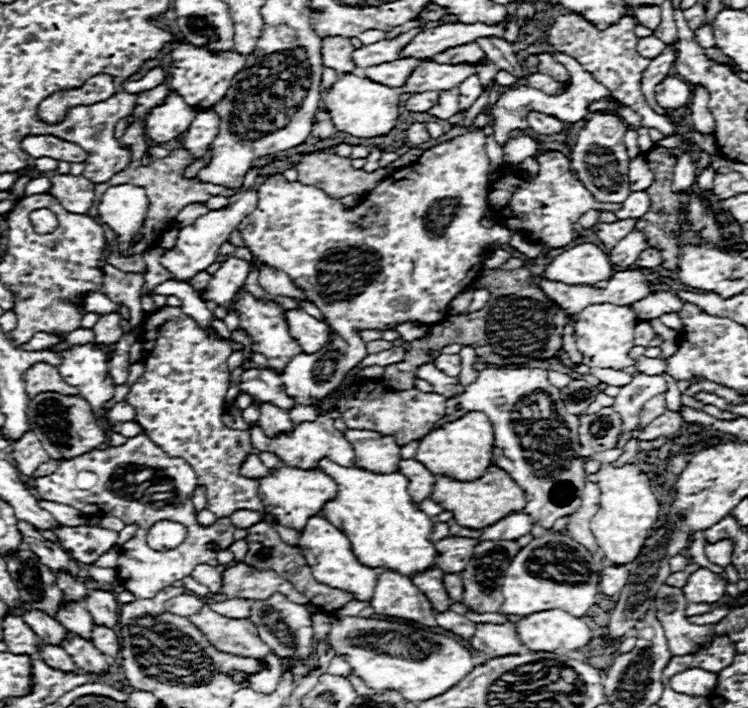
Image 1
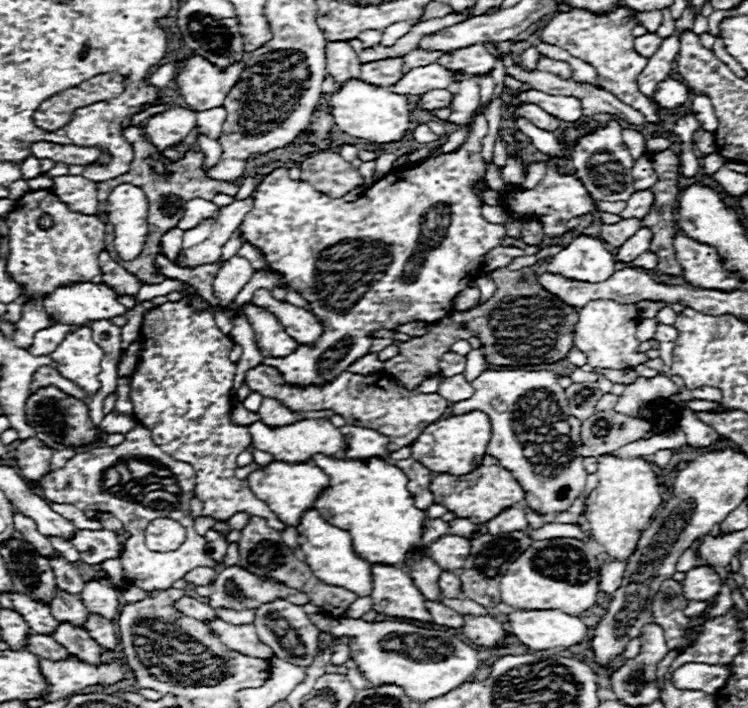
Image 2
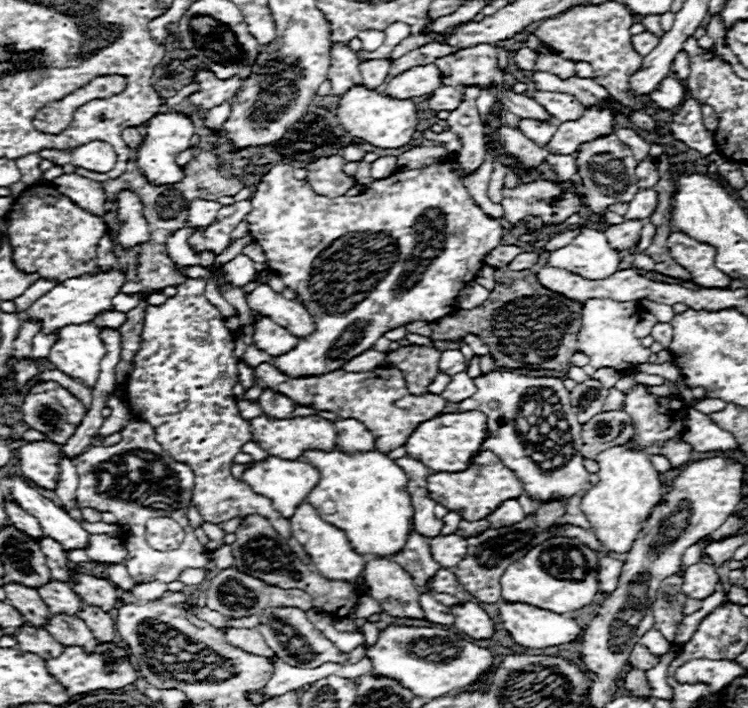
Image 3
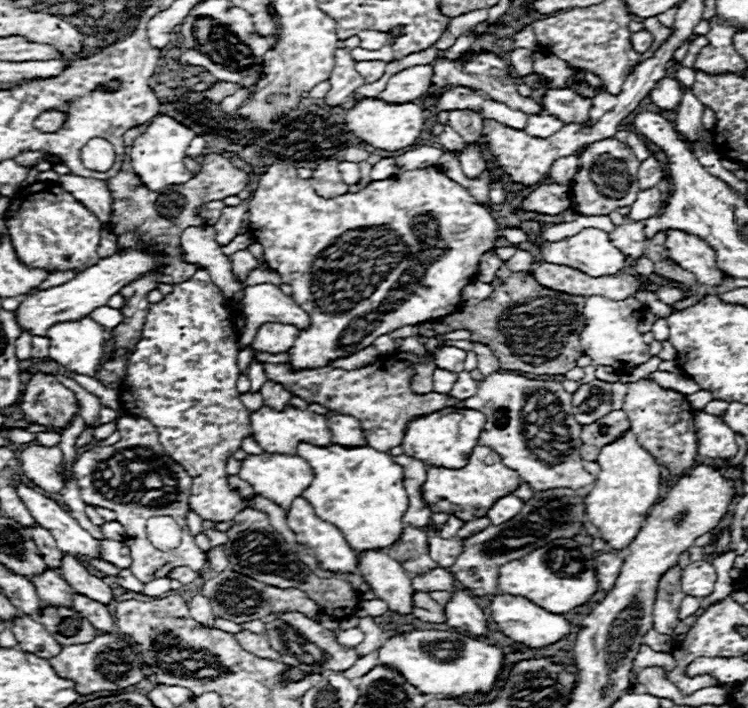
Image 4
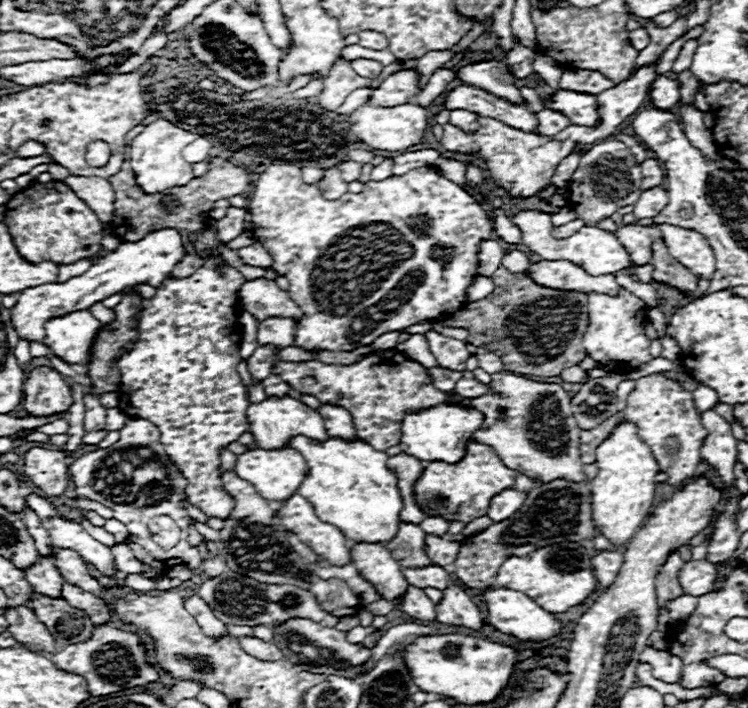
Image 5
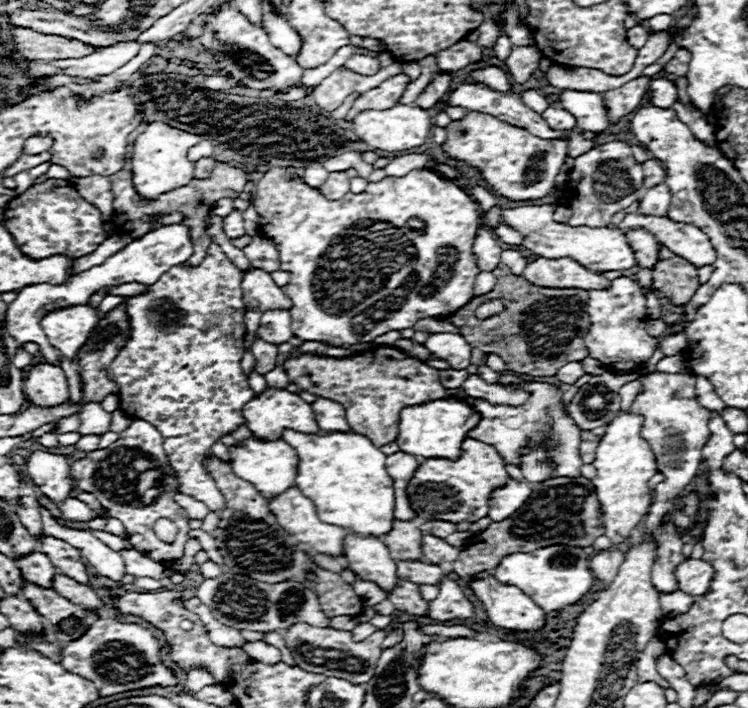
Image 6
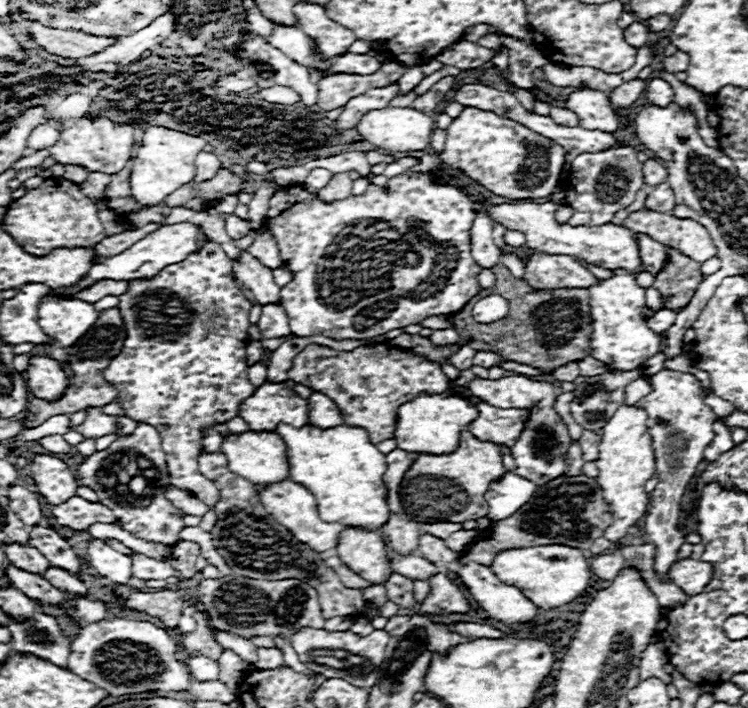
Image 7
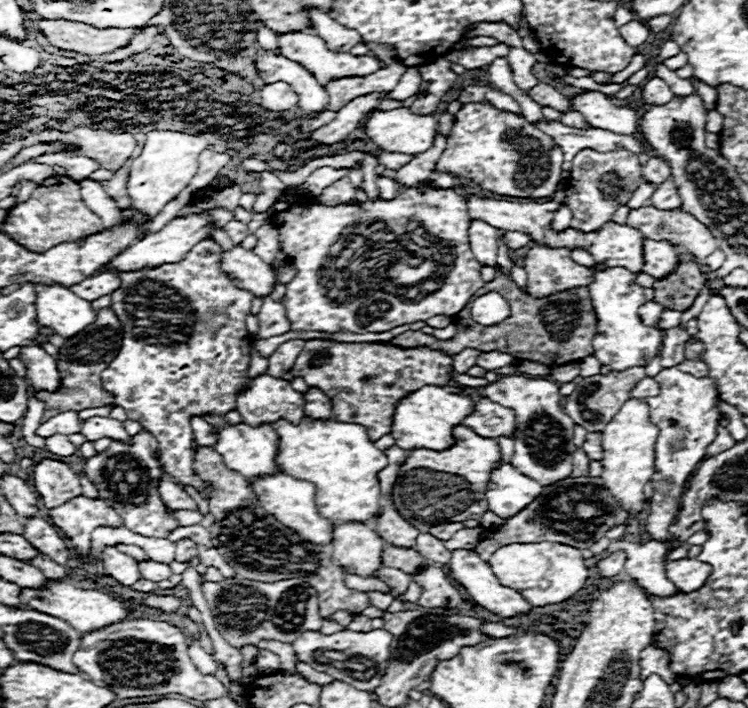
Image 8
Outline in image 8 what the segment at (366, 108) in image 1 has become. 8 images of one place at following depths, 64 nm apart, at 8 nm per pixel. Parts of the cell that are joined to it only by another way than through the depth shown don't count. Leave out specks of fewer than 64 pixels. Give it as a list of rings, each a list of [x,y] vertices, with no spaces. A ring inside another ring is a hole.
[[[396,108],[376,112],[364,130],[384,152],[418,156],[432,148],[438,134],[438,120],[434,116],[412,114],[408,108]]]

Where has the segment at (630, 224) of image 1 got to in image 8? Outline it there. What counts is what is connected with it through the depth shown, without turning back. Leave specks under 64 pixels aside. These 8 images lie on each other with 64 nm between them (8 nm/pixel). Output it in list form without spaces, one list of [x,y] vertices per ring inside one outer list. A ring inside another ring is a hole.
[[[646,238],[646,266],[642,272],[650,274],[654,280],[666,278],[678,268],[682,252],[678,246],[670,244],[668,240],[648,240]]]

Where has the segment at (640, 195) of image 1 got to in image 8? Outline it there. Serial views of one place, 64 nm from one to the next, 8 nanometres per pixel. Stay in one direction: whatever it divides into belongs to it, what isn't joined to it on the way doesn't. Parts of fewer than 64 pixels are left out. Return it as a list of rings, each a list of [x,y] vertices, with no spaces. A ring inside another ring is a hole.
[[[666,180],[666,182],[662,182],[662,186],[656,188],[656,192],[650,198],[650,204],[660,208],[660,210],[672,210],[672,208],[682,206],[682,198],[680,198],[678,188],[674,186],[674,182]]]

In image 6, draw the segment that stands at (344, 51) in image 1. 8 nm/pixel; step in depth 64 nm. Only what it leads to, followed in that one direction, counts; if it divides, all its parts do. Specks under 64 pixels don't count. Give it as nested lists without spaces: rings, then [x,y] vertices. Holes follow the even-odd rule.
[[[394,62],[394,64],[386,66],[386,68],[382,68],[374,76],[360,76],[360,74],[354,74],[354,72],[346,70],[346,68],[338,68],[338,70],[334,70],[328,78],[324,78],[316,86],[316,90],[314,90],[314,102],[320,108],[332,112],[350,94],[354,94],[354,92],[362,94],[366,90],[372,90],[374,86],[380,86],[386,78],[392,78],[394,74],[402,74],[402,72],[404,72],[404,68],[402,68],[400,62]]]

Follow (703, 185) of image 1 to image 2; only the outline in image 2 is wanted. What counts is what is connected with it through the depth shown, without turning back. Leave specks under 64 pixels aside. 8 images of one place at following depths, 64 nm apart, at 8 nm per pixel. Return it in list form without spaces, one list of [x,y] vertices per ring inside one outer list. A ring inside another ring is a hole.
[[[708,154],[708,156],[704,156],[702,160],[700,160],[700,166],[704,168],[704,174],[714,174],[722,164],[726,164],[728,162],[728,158],[724,158],[724,156],[720,156],[720,154]]]

